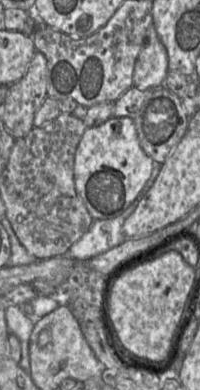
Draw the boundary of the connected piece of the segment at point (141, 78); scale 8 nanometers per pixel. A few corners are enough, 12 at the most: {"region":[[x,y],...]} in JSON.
{"region":[[152,23],[135,63],[139,89],[163,86],[167,50]]}

